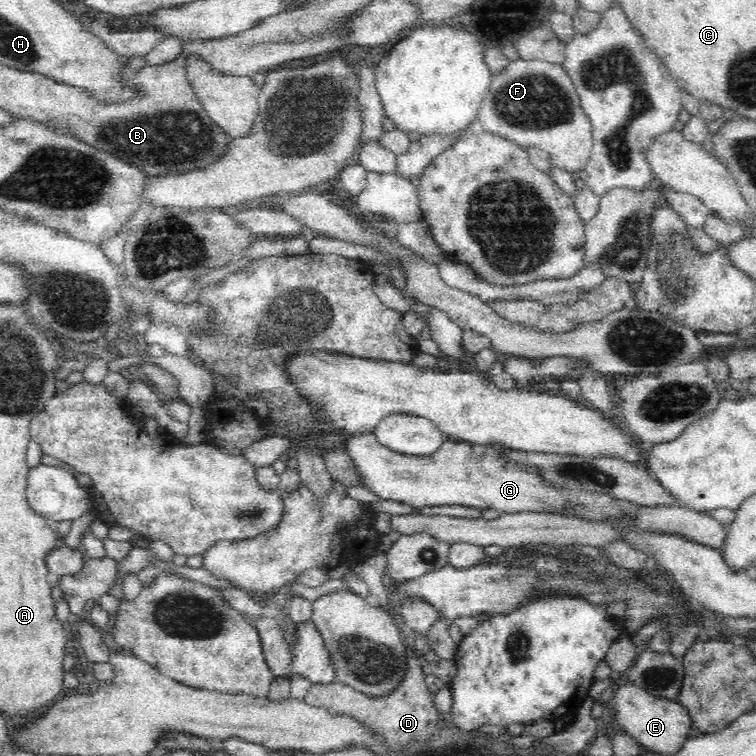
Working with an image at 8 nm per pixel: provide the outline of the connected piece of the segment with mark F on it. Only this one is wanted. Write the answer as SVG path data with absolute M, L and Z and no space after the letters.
M517 59L493 75L478 120L480 129L523 148L539 148L550 155L554 167L580 171L593 148L591 120L582 110L578 93L558 63Z

